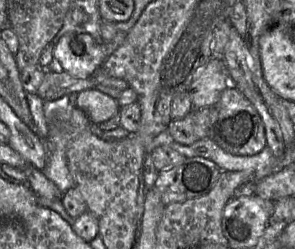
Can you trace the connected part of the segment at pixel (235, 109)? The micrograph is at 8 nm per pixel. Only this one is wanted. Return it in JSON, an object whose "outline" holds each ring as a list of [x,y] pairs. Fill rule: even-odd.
{"outline":[[[229,85],[215,105],[215,120],[209,136],[225,151],[238,156],[252,156],[266,146],[264,123],[253,104],[233,85]]]}

